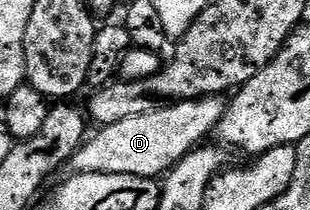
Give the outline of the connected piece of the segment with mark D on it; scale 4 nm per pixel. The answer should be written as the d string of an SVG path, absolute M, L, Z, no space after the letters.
M224 97L196 98L190 102L180 102L174 106L165 106L162 110L147 112L147 116L135 116L128 120L119 120L119 124L100 127L97 135L90 137L75 152L71 163L73 174L130 174L144 178L160 179L173 169L174 164L183 160L198 146L206 141L205 138L216 131L219 120L224 116L227 102Z

